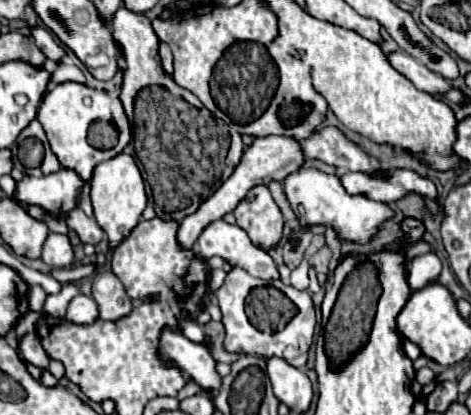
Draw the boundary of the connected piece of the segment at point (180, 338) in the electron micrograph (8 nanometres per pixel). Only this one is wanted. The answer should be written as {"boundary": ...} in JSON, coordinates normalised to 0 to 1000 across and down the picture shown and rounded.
{"boundary":[[[346,793],[342,802],[342,846],[363,860],[418,928],[423,952],[439,961],[456,961],[469,942],[469,904],[461,899],[456,865],[439,846],[435,831],[401,822],[389,802],[367,802],[363,793]]]}

